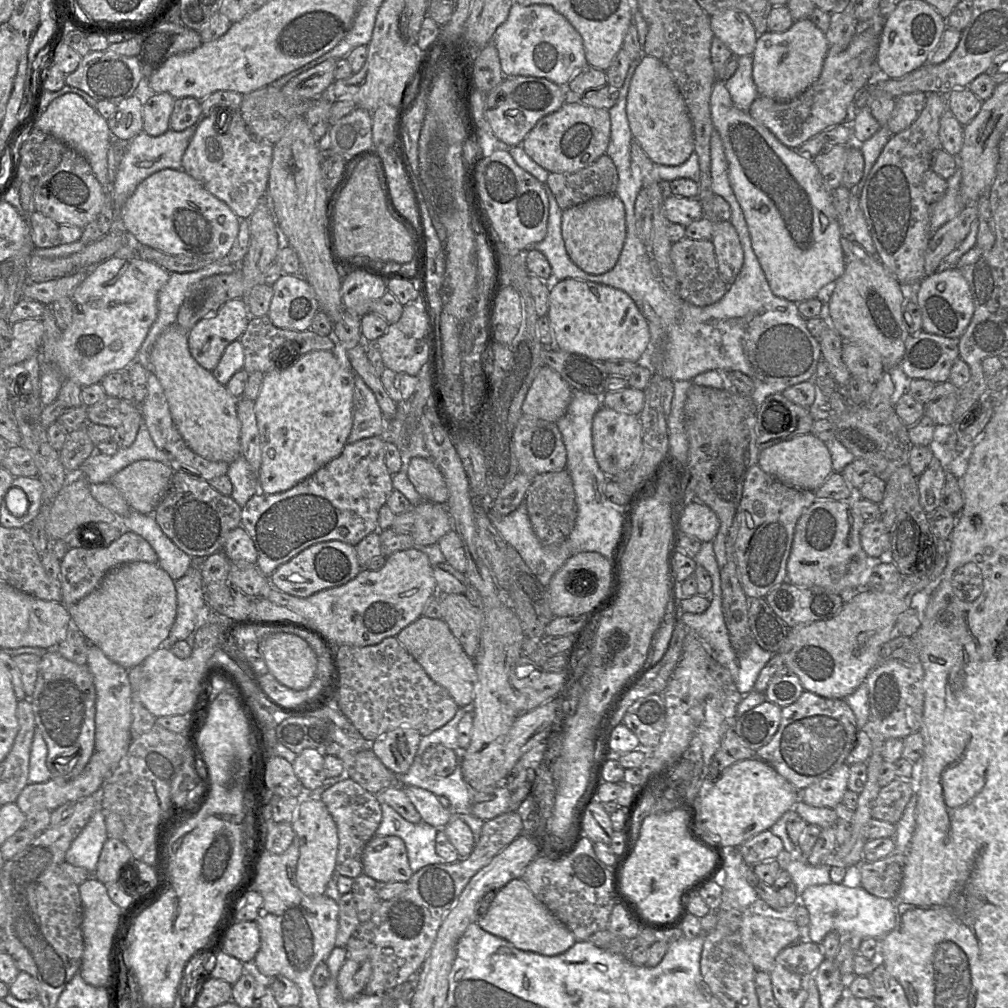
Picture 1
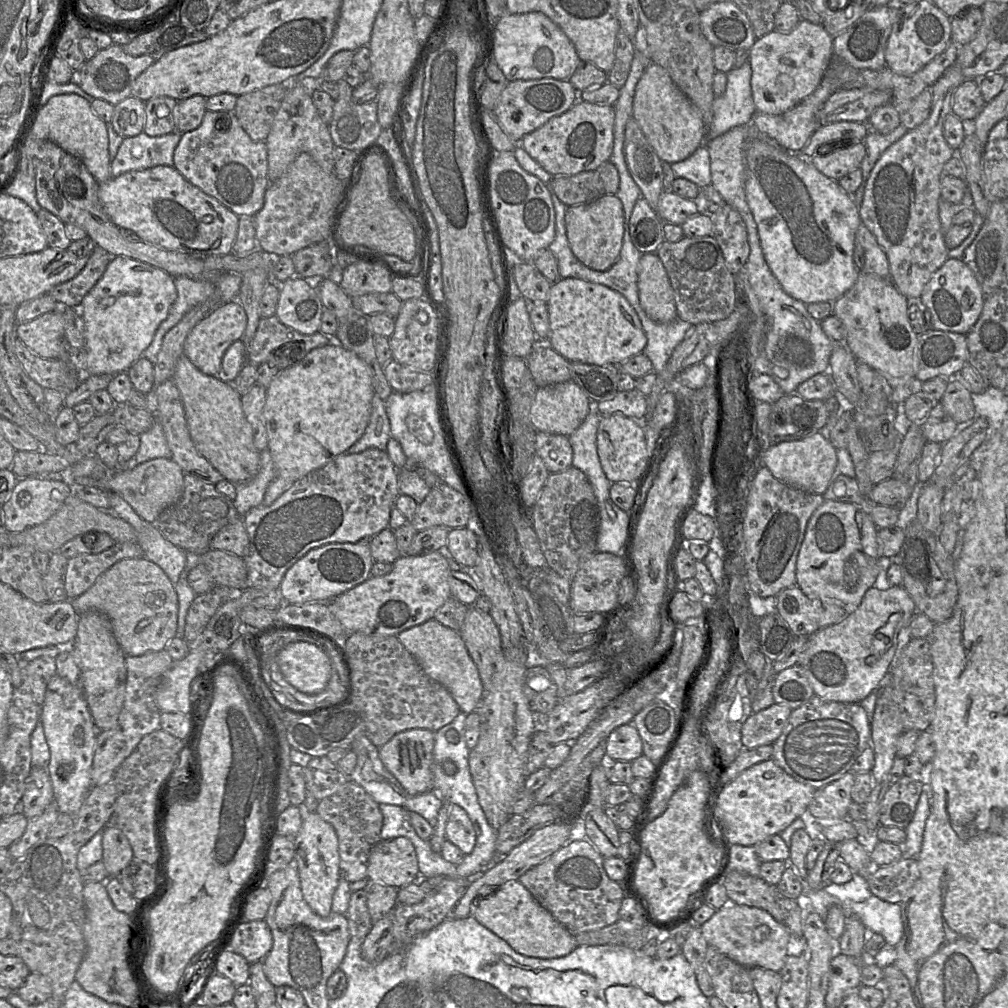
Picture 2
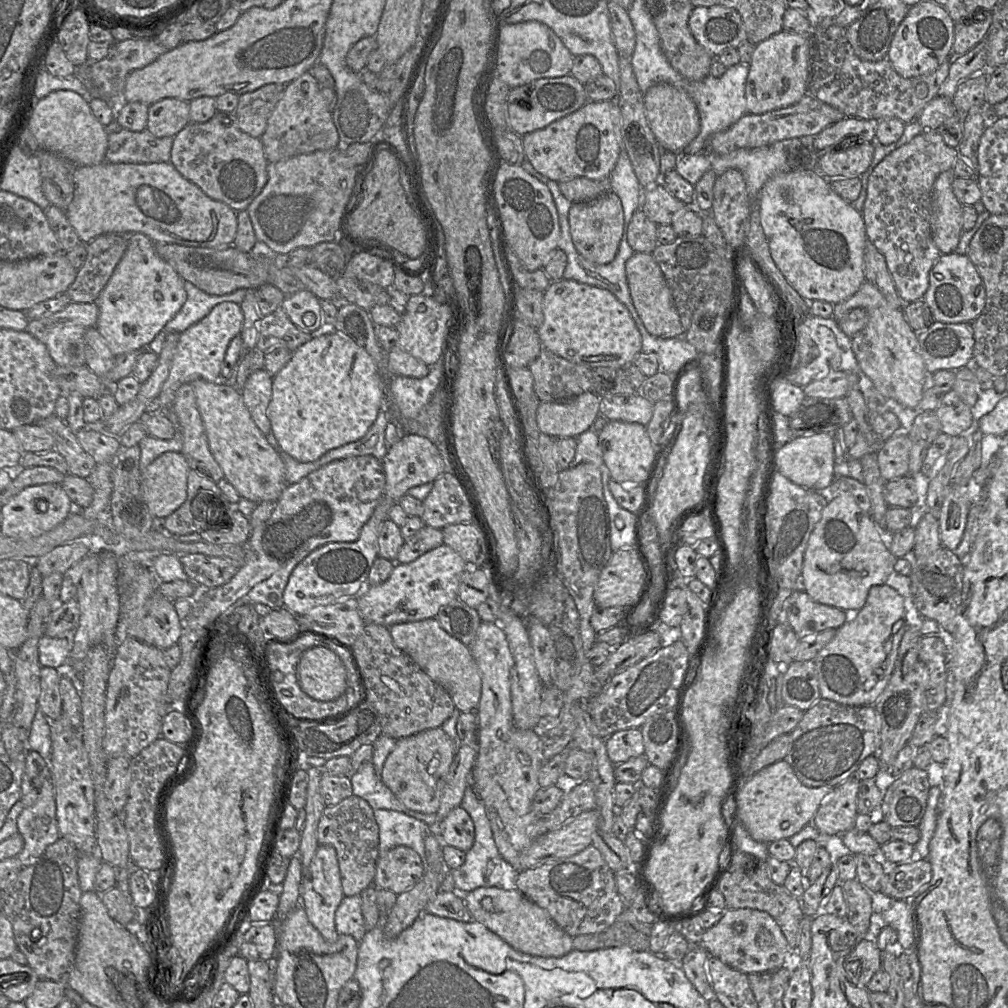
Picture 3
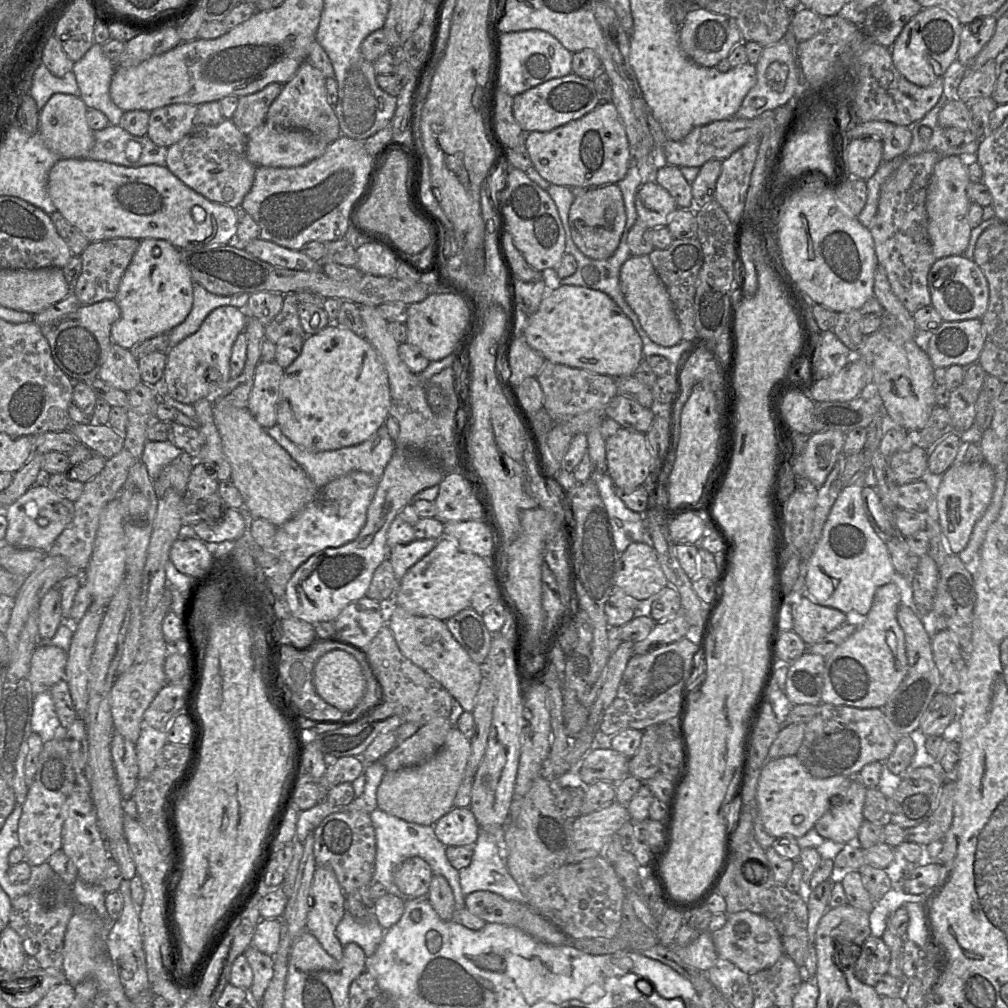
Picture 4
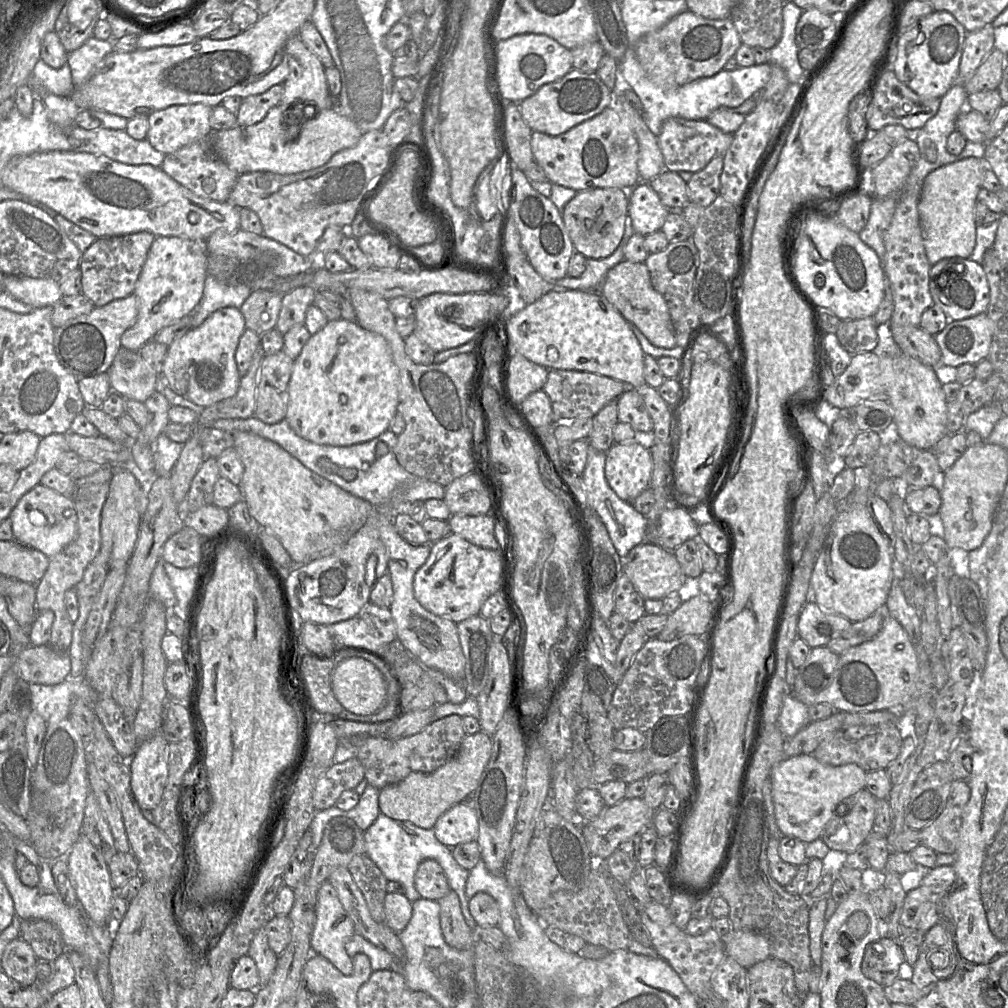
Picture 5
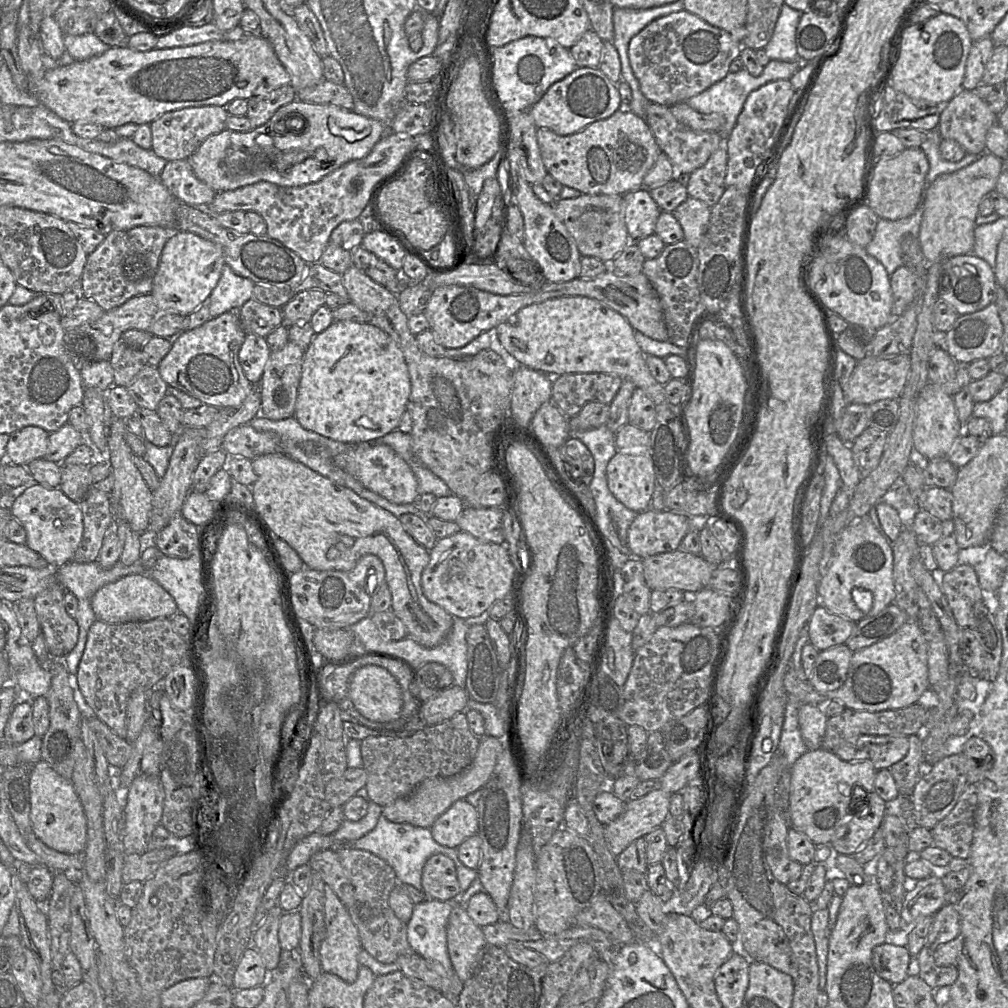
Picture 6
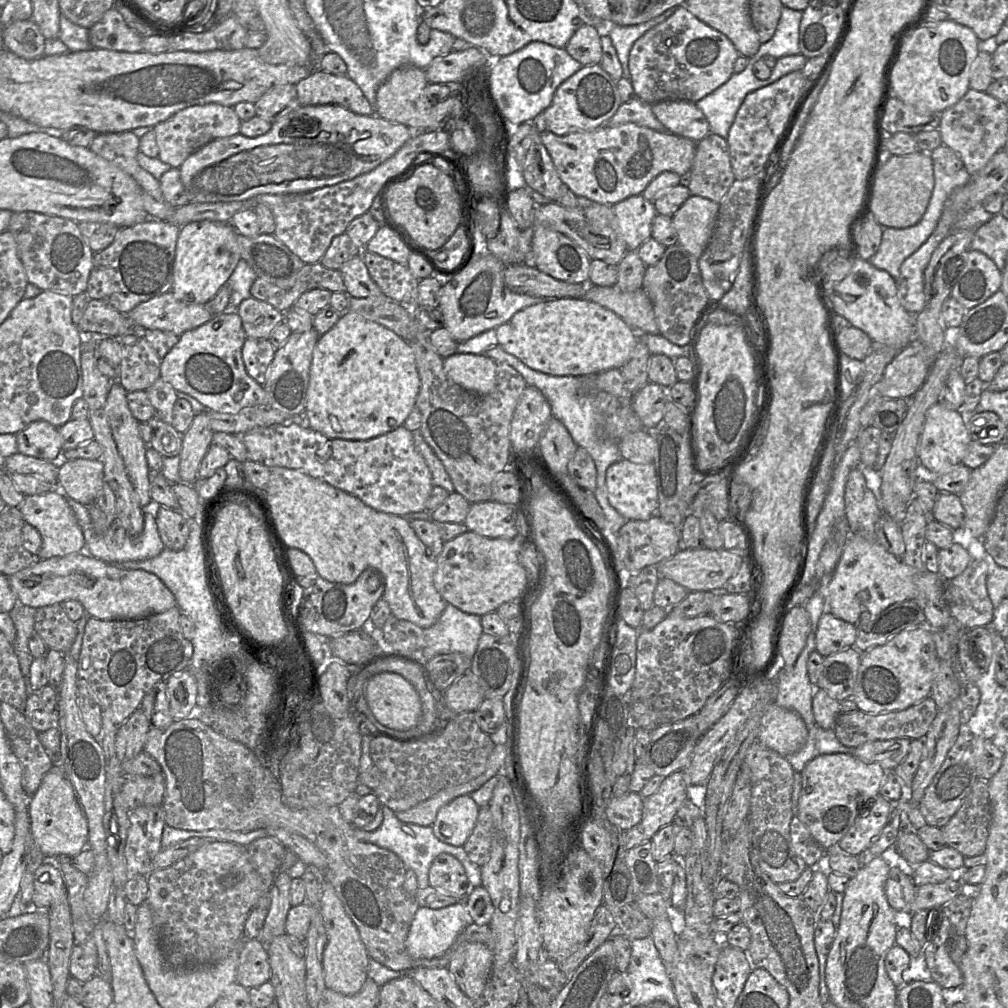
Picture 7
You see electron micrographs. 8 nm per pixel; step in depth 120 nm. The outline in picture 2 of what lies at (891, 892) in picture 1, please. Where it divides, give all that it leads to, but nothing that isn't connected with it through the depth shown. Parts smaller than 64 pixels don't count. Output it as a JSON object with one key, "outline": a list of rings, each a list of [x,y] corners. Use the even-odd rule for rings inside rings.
{"outline":[[[902,857],[887,866],[874,867],[867,883],[873,895],[890,903],[900,903],[919,876],[917,859]]]}

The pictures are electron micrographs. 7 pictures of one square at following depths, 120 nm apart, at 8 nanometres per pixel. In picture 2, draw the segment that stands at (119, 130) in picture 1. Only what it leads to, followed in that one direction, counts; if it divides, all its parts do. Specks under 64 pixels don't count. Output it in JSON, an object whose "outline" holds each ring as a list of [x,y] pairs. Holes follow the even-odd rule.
{"outline":[[[131,95],[114,106],[110,126],[124,138],[133,137],[143,132],[145,120],[145,102]]]}

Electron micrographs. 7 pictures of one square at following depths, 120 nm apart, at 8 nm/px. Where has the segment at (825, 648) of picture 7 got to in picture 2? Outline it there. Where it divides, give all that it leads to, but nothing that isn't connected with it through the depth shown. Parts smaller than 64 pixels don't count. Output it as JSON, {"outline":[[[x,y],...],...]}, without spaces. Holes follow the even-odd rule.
{"outline":[[[794,585],[777,595],[777,610],[796,637],[809,637],[847,616],[843,607],[807,597]]]}

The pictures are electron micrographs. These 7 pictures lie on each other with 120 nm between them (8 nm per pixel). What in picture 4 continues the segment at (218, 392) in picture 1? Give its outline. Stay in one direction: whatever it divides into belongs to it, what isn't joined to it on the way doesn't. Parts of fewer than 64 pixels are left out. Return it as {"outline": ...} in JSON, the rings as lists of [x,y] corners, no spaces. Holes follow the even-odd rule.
{"outline":[[[213,405],[213,418],[219,431],[224,454],[231,465],[230,480],[242,495],[244,506],[254,518],[262,518],[276,527],[293,518],[316,495],[317,488],[304,469],[273,439],[252,416],[248,408]]]}

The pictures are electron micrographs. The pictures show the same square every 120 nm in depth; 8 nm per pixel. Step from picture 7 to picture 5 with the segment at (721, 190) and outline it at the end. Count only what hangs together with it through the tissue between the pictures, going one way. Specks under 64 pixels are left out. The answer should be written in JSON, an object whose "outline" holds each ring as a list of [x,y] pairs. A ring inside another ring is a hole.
{"outline":[[[716,156],[700,171],[692,173],[686,183],[689,201],[706,208],[719,195],[723,156]]]}

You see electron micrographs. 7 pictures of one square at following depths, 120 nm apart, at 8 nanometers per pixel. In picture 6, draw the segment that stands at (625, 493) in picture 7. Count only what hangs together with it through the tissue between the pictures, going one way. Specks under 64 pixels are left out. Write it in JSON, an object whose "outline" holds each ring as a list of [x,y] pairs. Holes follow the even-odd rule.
{"outline":[[[648,446],[620,449],[606,467],[610,492],[627,508],[639,513],[649,508],[655,474]]]}

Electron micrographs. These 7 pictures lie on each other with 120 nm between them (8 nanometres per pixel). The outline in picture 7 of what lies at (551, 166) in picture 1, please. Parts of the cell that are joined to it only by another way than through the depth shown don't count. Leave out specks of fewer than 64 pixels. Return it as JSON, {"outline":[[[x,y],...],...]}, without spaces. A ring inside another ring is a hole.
{"outline":[[[634,123],[617,126],[602,125],[592,130],[566,135],[556,135],[548,130],[542,130],[539,135],[562,183],[576,196],[607,205],[641,194],[648,183],[661,172],[670,171],[679,176],[687,173],[690,170],[697,143],[667,131],[656,131]]]}

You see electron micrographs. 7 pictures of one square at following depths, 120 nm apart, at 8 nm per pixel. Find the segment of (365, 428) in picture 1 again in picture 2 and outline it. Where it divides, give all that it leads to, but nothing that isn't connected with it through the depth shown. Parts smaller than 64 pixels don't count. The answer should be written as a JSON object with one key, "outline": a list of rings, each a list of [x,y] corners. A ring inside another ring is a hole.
{"outline":[[[376,393],[371,401],[371,414],[364,434],[343,454],[361,453],[370,448],[386,451],[390,435],[390,422],[386,413],[385,401]]]}

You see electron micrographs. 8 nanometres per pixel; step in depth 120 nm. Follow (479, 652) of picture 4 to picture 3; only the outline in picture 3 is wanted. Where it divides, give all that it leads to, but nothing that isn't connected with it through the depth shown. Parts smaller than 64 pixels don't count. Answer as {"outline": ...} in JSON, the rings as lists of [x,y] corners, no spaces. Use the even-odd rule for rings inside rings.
{"outline":[[[455,598],[442,607],[435,618],[452,637],[465,646],[473,645],[476,631],[481,623],[476,609]]]}

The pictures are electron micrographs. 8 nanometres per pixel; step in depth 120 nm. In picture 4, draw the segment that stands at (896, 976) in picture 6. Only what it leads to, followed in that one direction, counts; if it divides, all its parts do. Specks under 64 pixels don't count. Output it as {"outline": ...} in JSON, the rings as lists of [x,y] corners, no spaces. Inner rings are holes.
{"outline":[[[870,935],[861,946],[854,966],[855,977],[862,983],[874,987],[888,974],[890,950],[883,939]]]}

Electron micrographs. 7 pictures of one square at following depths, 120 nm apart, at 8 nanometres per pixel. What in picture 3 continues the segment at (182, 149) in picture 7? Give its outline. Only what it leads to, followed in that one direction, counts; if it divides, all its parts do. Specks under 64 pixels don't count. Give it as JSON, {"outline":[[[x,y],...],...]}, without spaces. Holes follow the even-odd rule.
{"outline":[[[162,99],[149,106],[146,130],[156,138],[174,137],[190,123],[189,111],[189,102]]]}

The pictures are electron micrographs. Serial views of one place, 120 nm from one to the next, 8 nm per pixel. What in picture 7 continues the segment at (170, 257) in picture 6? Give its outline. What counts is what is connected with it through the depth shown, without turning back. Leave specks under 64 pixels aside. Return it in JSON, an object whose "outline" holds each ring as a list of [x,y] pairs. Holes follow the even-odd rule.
{"outline":[[[204,220],[180,227],[170,291],[176,299],[189,304],[206,304],[217,294],[242,259],[238,234],[230,222]]]}

